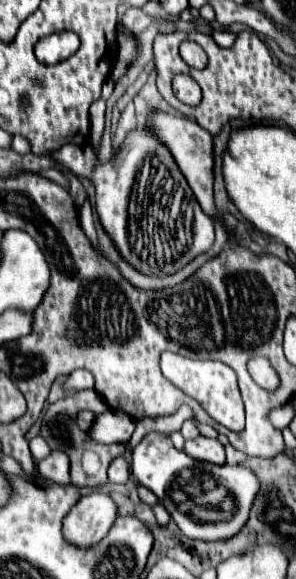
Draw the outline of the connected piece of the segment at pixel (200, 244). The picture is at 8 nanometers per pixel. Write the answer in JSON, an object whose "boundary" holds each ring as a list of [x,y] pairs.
{"boundary":[[[133,130],[119,152],[113,156],[111,164],[99,164],[96,166],[96,159],[92,156],[90,144],[77,146],[65,144],[57,148],[51,156],[57,164],[67,168],[75,176],[85,177],[95,184],[95,208],[99,222],[103,230],[113,240],[119,254],[141,274],[145,276],[169,276],[181,270],[185,264],[189,264],[195,256],[209,252],[209,248],[215,242],[215,222],[217,216],[209,216],[203,212],[203,208],[197,204],[187,180],[179,172],[173,156],[169,150],[149,132],[149,130]]]}

